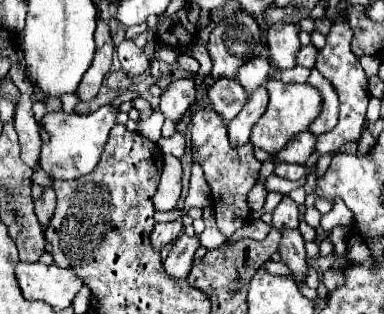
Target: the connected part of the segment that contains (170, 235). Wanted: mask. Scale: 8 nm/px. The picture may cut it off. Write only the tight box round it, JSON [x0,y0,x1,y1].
[152,221,184,251]

